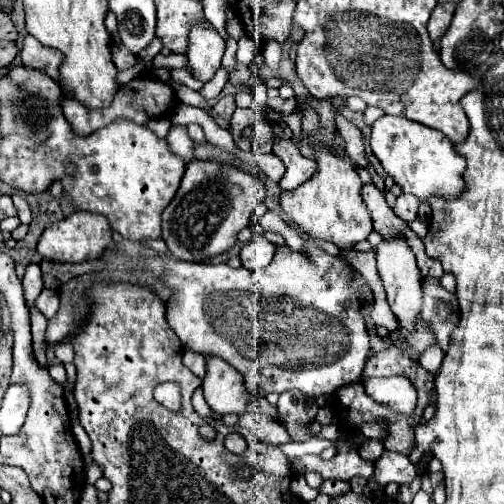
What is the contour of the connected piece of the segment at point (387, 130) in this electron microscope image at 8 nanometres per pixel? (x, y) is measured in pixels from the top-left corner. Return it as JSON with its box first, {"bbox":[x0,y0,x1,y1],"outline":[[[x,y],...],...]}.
{"bbox":[369,115,465,201],"outline":[[[383,115],[373,123],[371,139],[369,139],[373,155],[381,161],[383,169],[401,185],[403,193],[413,193],[421,201],[427,197],[443,197],[453,199],[463,189],[463,169],[465,159],[455,153],[453,145],[441,131],[425,127],[405,117],[389,117]]]}

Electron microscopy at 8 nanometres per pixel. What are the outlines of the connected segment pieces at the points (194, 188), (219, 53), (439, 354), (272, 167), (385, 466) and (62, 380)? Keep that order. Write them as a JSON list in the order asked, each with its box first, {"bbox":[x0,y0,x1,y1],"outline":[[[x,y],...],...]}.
[{"bbox":[163,161,265,263],"outline":[[[193,161],[187,165],[183,181],[163,211],[163,239],[173,257],[181,261],[201,263],[227,253],[237,243],[237,233],[251,223],[251,215],[265,199],[263,183],[239,171],[215,161]]]},{"bbox":[187,21,225,81],"outline":[[[199,21],[191,27],[187,59],[193,69],[193,77],[199,81],[209,81],[215,71],[221,67],[221,59],[225,53],[225,39],[219,31],[207,21]]]},{"bbox":[419,343,443,373],"outline":[[[433,343],[433,345],[429,345],[423,353],[421,353],[421,357],[419,357],[419,363],[427,369],[427,371],[431,371],[431,373],[437,373],[437,369],[439,369],[439,365],[441,365],[441,361],[443,361],[443,349],[437,345],[437,343]]]},{"bbox":[253,153,285,181],"outline":[[[269,153],[269,155],[253,155],[253,163],[259,165],[271,181],[279,181],[281,175],[285,173],[283,161],[273,153]]]},{"bbox":[375,451,421,485],"outline":[[[385,451],[381,459],[375,461],[375,481],[379,485],[387,485],[391,481],[405,485],[411,483],[417,477],[417,471],[421,471],[419,463],[411,463],[405,455]]]},{"bbox":[49,364,68,388],"outline":[[[63,364],[49,366],[49,374],[54,381],[63,385],[63,388],[67,388],[68,378]]]}]

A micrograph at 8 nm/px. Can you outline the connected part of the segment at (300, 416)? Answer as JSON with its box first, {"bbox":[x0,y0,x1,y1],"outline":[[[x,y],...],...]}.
{"bbox":[277,391,339,441],"outline":[[[285,391],[285,395],[279,395],[277,411],[279,411],[279,423],[289,431],[289,437],[293,441],[309,441],[313,437],[319,439],[331,439],[335,441],[339,437],[339,429],[319,431],[313,435],[309,431],[309,425],[315,421],[317,403],[313,397],[305,395],[303,391]]]}

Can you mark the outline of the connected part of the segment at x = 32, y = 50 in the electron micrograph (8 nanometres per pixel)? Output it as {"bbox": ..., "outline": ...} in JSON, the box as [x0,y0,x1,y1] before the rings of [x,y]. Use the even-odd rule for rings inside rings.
{"bbox":[21,35,63,83],"outline":[[[25,35],[23,49],[21,49],[21,59],[27,67],[43,69],[53,81],[57,81],[57,83],[61,81],[61,75],[59,75],[59,67],[63,63],[61,51],[45,47],[37,39],[33,39],[31,35]]]}

